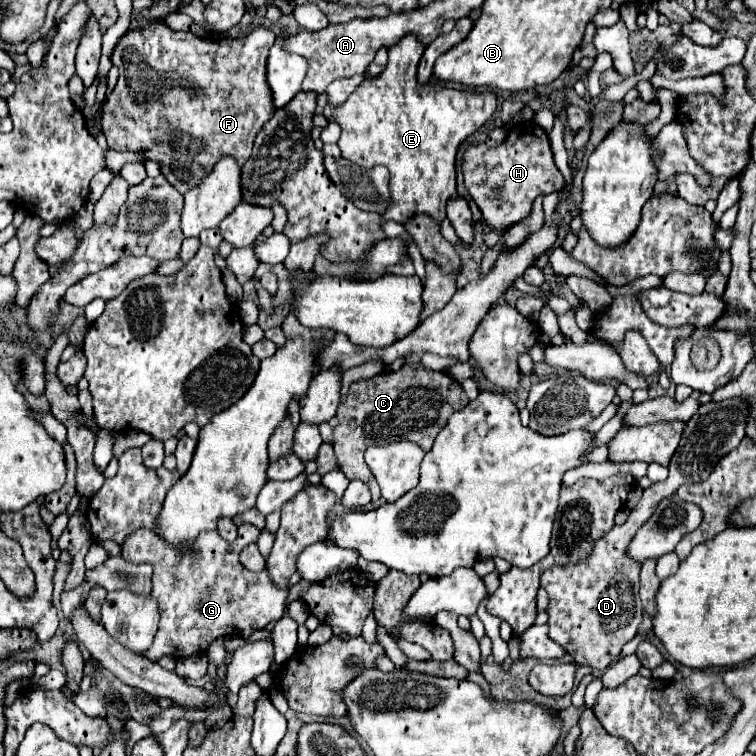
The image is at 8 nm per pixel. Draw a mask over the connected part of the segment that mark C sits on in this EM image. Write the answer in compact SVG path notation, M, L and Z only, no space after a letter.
M420 364L402 366L396 372L380 372L368 380L354 382L348 388L346 402L342 402L336 412L338 426L334 428L332 446L340 470L348 480L362 480L370 488L374 502L380 500L380 488L372 476L372 470L364 462L364 450L368 446L408 440L428 452L450 414L466 404L468 396L464 394L460 382L452 380L444 372L428 372Z

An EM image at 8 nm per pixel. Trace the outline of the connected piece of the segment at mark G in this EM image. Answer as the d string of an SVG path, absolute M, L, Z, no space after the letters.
M240 524L238 538L228 544L216 532L204 532L192 546L172 548L146 528L132 532L122 544L122 556L132 564L149 563L153 566L152 596L158 600L160 628L154 646L144 654L152 660L160 656L188 658L192 654L204 654L214 638L242 636L274 624L284 610L288 590L270 582L268 572L248 572L238 562L240 550L255 543L261 530L252 524Z

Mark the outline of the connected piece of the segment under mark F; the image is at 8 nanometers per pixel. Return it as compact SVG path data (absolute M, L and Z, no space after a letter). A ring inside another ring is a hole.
M154 20L142 28L128 30L116 44L110 60L118 68L118 84L112 94L106 98L104 116L102 116L102 132L112 150L144 150L148 160L156 160L160 164L166 180L182 194L188 188L194 188L212 164L220 160L220 156L236 156L240 164L248 160L252 154L254 138L260 128L272 118L276 112L272 90L266 80L266 62L268 52L274 44L274 32L266 26L252 28L242 38L224 38L220 42L212 38L200 38L192 32L174 32L164 20ZM150 70L158 74L158 82L148 82ZM168 78L180 78L178 84L168 82Z

